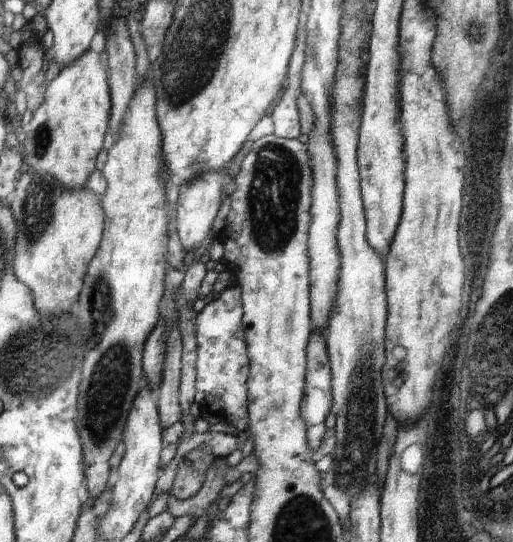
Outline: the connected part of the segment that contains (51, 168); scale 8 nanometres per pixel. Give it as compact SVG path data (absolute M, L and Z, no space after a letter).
M88 49L84 55L80 55L72 65L62 67L59 74L47 85L44 101L36 108L33 117L25 126L26 139L22 146L24 163L30 167L32 173L48 173L54 179L58 179L60 185L66 189L84 189L88 181L88 175L94 168L96 155L102 149L104 135L108 128L108 117L112 111L111 91L106 73L103 55L92 49Z

